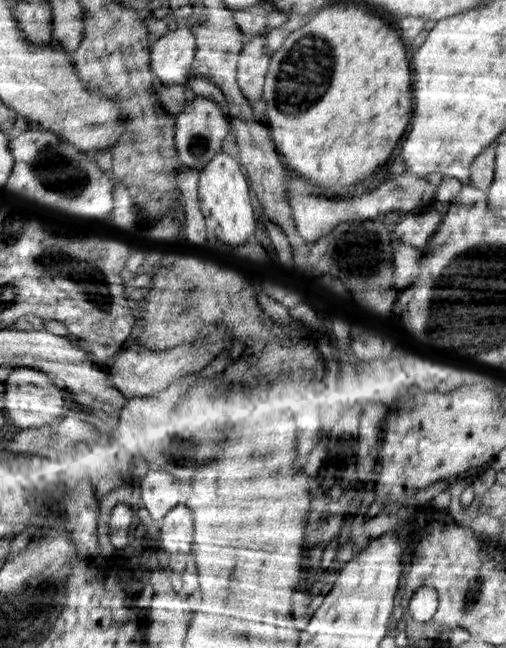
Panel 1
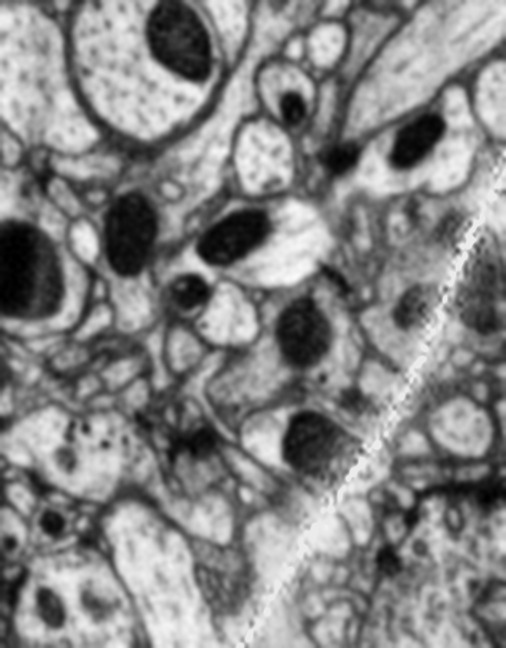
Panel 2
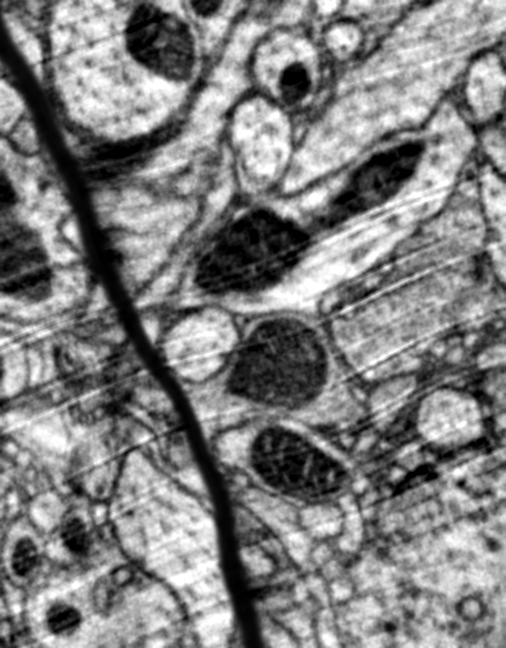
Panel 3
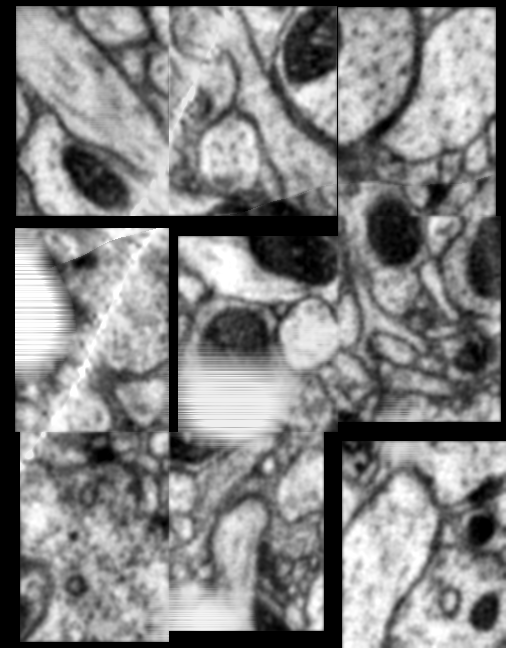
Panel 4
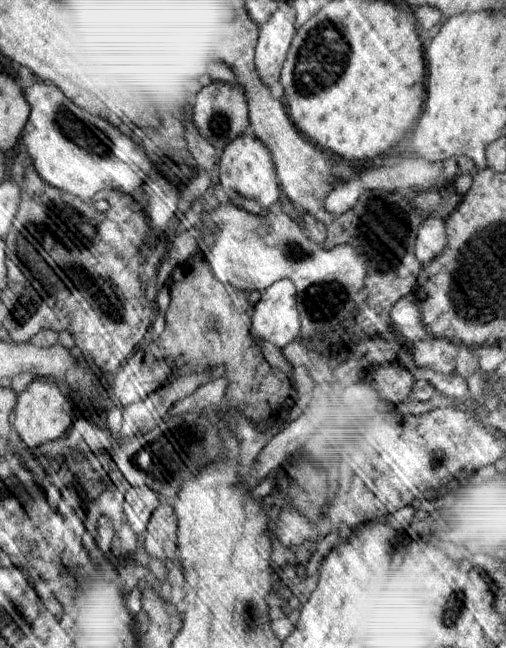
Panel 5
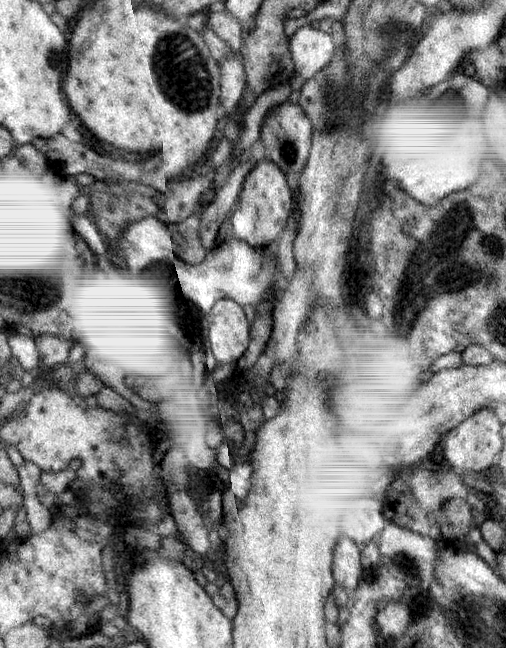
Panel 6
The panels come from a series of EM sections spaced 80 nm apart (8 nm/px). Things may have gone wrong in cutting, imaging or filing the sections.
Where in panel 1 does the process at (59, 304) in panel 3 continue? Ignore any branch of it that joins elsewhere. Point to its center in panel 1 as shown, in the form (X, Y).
(461, 320)

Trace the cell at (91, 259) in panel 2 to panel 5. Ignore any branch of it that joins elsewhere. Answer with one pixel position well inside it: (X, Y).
(432, 240)

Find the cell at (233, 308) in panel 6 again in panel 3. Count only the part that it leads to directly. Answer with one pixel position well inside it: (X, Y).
(198, 342)

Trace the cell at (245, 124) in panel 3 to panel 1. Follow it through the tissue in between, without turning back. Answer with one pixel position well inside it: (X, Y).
(224, 198)

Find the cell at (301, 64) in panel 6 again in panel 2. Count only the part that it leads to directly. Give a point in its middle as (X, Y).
(325, 41)

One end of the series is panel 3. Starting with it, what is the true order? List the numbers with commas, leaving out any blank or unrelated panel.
3, 4, 2, 5, 1, 6

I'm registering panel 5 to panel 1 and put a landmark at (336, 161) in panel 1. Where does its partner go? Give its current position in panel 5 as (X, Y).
(359, 141)

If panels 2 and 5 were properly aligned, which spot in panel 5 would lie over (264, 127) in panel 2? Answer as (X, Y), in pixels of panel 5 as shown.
(245, 137)

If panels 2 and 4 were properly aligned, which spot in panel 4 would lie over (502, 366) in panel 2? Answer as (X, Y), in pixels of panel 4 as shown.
(27, 377)

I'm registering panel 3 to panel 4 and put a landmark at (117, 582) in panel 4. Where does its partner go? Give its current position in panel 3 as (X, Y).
(428, 604)

